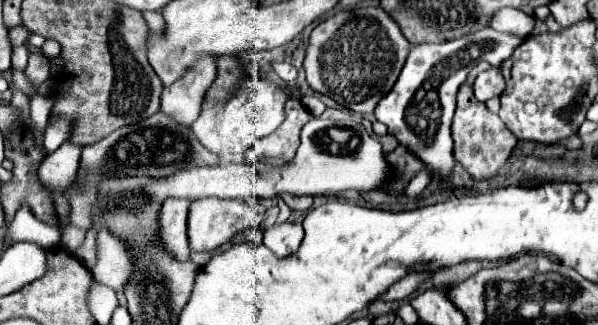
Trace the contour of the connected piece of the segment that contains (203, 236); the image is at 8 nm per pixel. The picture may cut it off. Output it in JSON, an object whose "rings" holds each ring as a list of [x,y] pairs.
{"rings":[[[197,199],[189,207],[189,221],[187,221],[187,235],[191,251],[213,251],[227,243],[235,233],[251,229],[251,209],[245,201],[237,199]]]}

